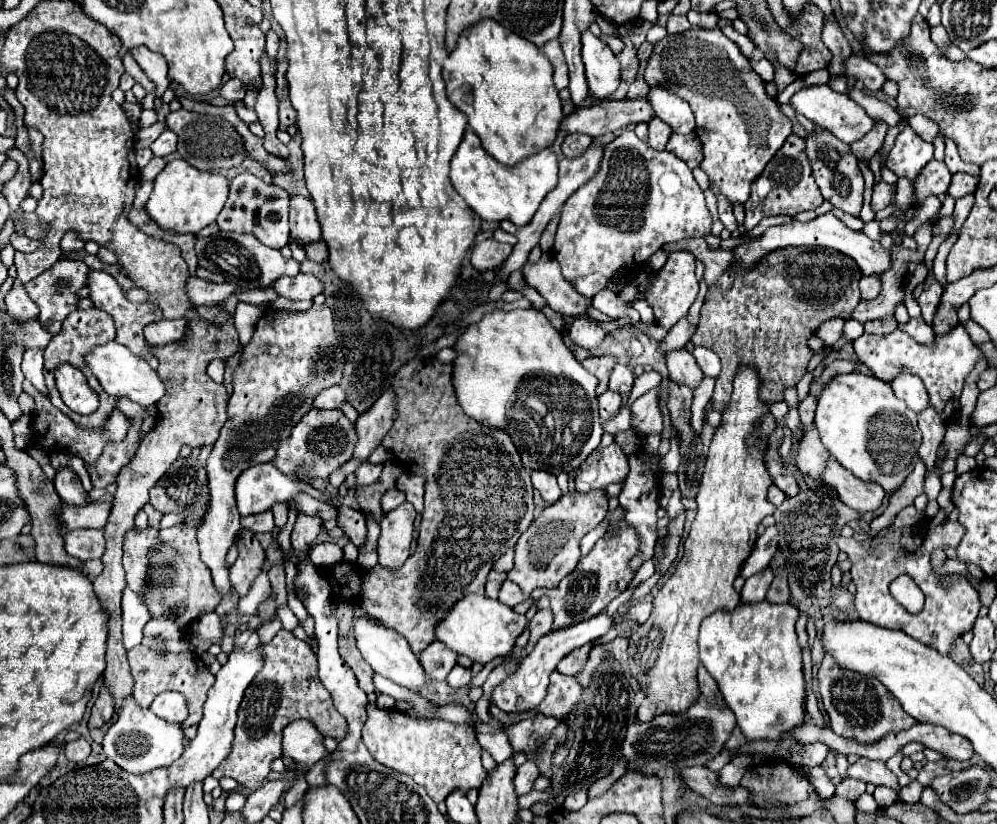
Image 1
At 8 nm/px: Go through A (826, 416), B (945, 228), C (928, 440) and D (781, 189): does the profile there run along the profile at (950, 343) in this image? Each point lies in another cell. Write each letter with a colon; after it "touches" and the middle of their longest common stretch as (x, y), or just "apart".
A: touches (899, 373)
B: apart
C: touches (938, 412)
D: apart

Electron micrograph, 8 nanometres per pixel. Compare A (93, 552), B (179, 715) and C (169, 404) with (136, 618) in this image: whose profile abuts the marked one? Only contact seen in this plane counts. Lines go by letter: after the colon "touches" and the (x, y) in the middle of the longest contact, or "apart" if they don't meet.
A: apart
B: apart
C: touches (122, 620)

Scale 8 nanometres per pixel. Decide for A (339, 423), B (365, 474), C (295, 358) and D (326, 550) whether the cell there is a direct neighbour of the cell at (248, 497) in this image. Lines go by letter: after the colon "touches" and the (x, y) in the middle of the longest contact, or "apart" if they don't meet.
A: touches (281, 470)
B: apart
C: touches (237, 479)
D: apart

